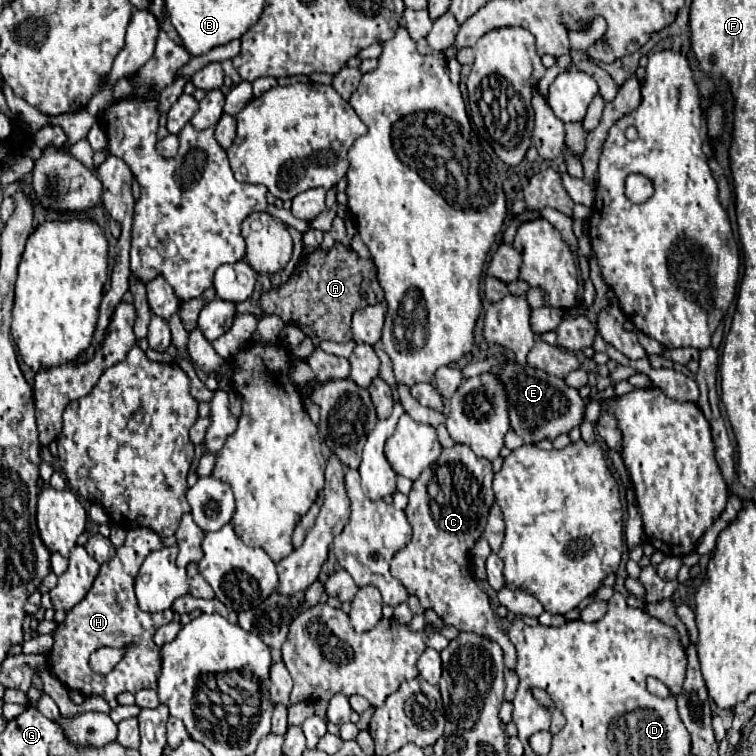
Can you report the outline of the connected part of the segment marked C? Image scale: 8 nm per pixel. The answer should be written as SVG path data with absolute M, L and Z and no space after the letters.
M463 444L443 448L437 462L423 470L413 482L409 504L405 508L407 520L413 528L413 538L405 548L395 552L391 574L409 594L419 598L423 610L433 610L445 624L451 624L461 632L475 632L495 640L503 650L506 668L513 670L515 646L499 630L489 598L479 588L469 568L469 552L481 538L491 504L495 504L491 482L493 470L489 460L477 458L475 452Z

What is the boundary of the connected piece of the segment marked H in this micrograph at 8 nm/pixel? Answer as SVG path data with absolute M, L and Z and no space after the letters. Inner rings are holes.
M133 528L127 532L125 544L117 548L117 554L101 566L87 596L67 612L63 624L55 630L55 644L49 654L49 670L55 674L69 690L77 690L83 696L103 696L105 700L115 700L121 692L129 690L137 694L143 688L155 688L159 676L159 648L153 642L153 634L163 624L173 620L173 610L149 614L137 606L135 598L135 578L145 556L159 550L161 538L149 528ZM109 646L125 648L125 656L109 674L97 674L89 666L91 652Z

